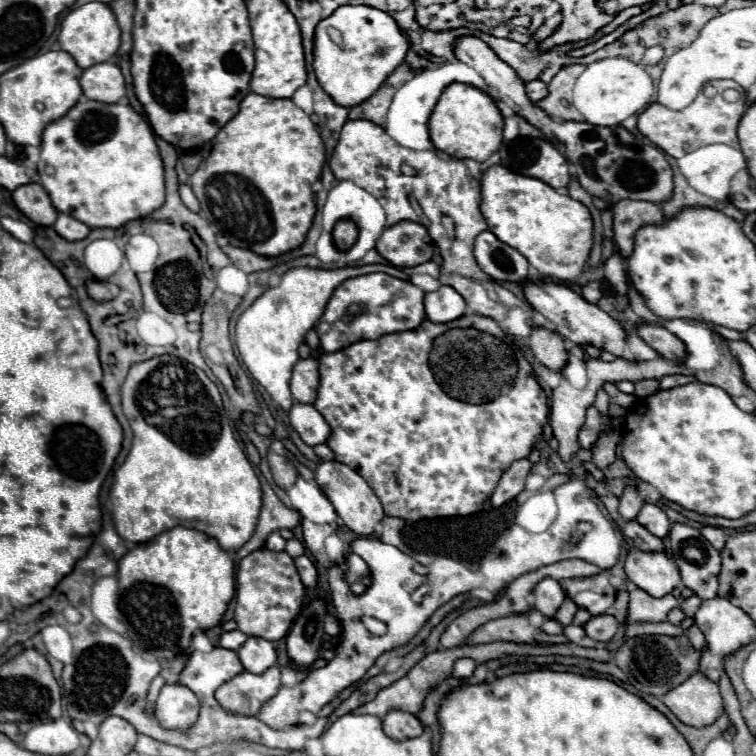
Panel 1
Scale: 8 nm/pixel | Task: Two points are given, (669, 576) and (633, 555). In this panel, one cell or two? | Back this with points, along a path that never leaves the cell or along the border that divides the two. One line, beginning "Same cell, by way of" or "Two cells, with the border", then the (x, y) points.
Same cell, by way of (669, 574)

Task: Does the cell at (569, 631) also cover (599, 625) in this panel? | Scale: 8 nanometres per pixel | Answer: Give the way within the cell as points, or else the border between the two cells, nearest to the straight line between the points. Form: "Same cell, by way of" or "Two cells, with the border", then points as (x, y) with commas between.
Two cells, with the border (584, 627), (586, 636), (589, 636), (590, 638), (592, 638), (592, 640), (595, 640), (596, 642), (599, 642), (603, 645)

